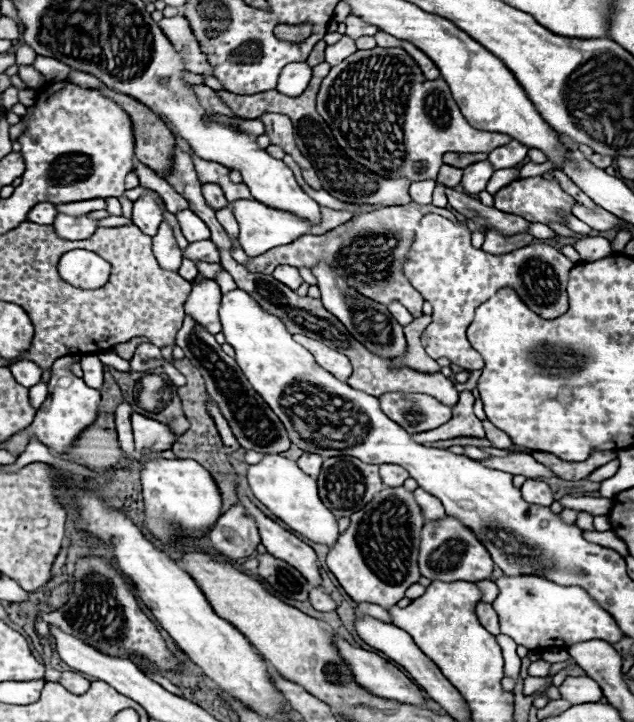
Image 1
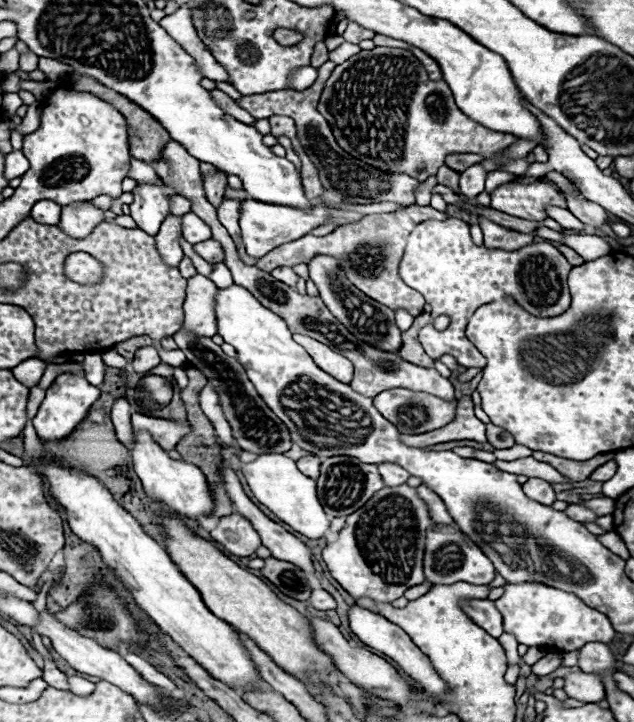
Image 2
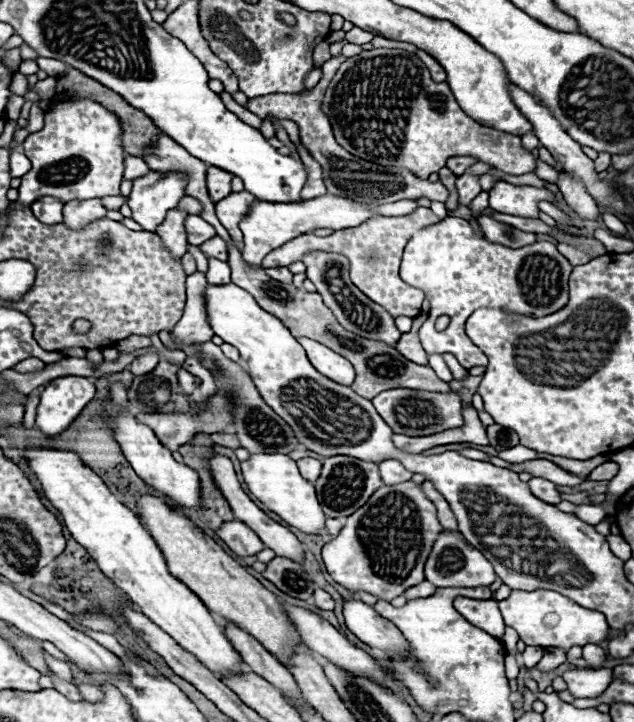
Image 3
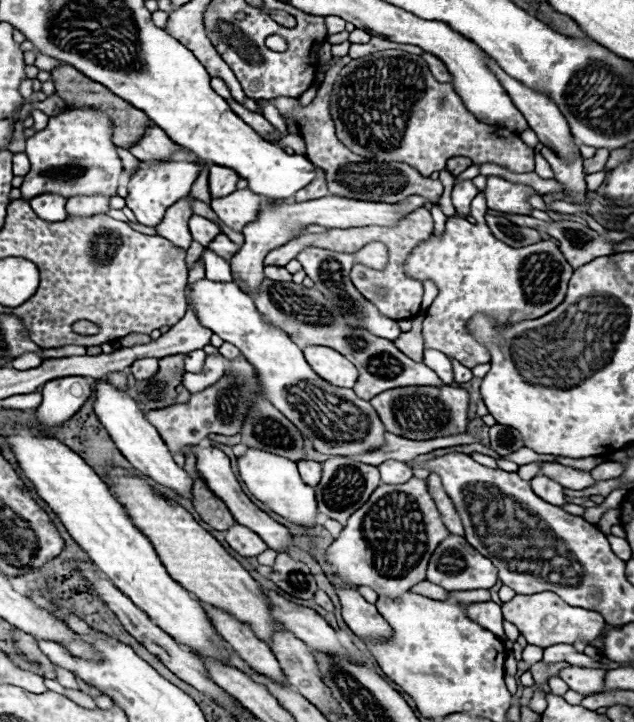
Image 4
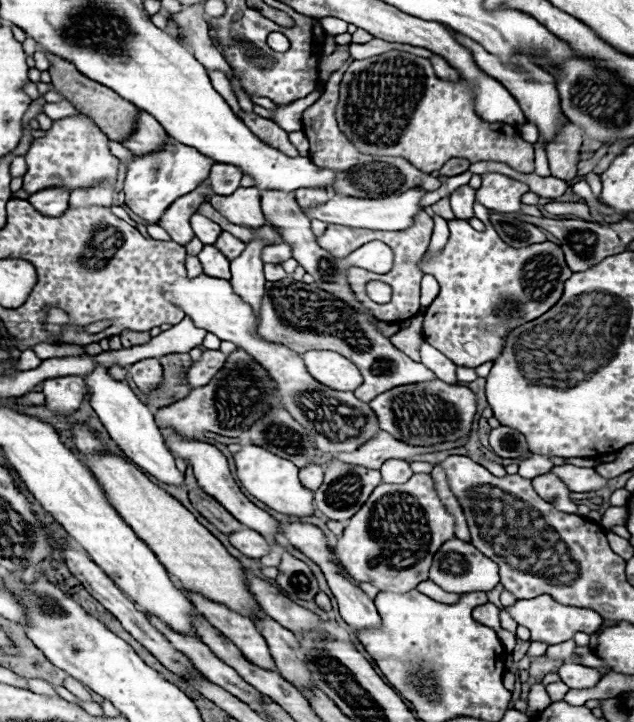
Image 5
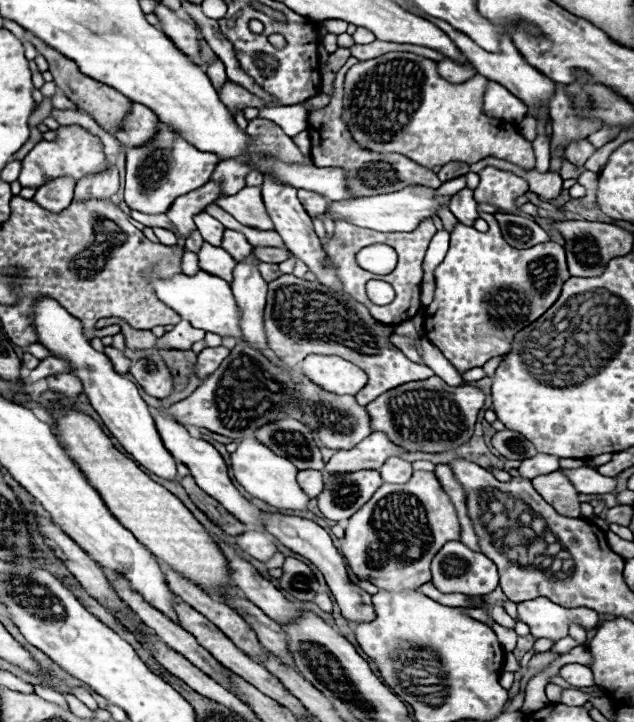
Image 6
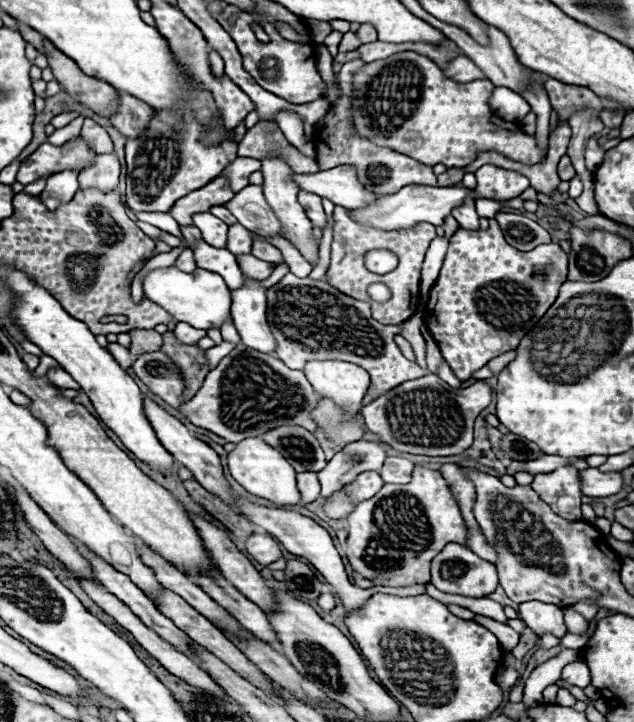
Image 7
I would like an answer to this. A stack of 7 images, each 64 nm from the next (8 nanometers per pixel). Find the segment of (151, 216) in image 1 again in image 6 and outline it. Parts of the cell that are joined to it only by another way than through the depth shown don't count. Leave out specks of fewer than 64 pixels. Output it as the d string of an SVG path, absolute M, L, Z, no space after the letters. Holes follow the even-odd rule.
M158 122L158 132L142 146L126 150L126 188L124 200L132 210L144 214L164 214L178 196L184 196L210 182L216 166L222 162L218 154L204 154L182 134L164 122Z

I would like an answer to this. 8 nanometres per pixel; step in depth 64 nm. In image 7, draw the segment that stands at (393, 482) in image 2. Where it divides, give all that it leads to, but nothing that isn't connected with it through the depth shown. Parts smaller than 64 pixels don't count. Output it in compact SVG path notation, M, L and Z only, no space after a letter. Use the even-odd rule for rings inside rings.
M388 456L384 460L384 466L380 468L380 476L386 484L406 484L412 478L414 464L406 458Z

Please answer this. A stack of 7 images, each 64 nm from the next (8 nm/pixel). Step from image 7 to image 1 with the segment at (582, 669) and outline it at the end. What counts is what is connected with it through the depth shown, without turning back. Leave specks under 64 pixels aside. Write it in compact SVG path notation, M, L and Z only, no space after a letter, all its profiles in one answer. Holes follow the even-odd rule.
M568 676L560 686L560 692L562 692L562 698L570 700L572 704L602 700L602 688L590 676Z

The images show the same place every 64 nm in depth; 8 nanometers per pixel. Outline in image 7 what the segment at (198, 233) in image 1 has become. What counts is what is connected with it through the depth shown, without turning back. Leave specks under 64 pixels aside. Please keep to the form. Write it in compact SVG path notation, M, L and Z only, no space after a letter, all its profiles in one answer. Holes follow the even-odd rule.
M210 212L194 214L194 226L202 232L202 240L214 248L226 248L228 244L228 224Z

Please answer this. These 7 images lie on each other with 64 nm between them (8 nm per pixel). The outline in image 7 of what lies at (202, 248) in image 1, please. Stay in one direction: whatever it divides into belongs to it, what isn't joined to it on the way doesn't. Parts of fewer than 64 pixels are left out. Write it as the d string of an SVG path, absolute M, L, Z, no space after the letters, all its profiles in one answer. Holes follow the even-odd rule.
M232 224L228 230L228 246L226 248L232 254L248 254L250 246L252 246L250 232L240 224Z

